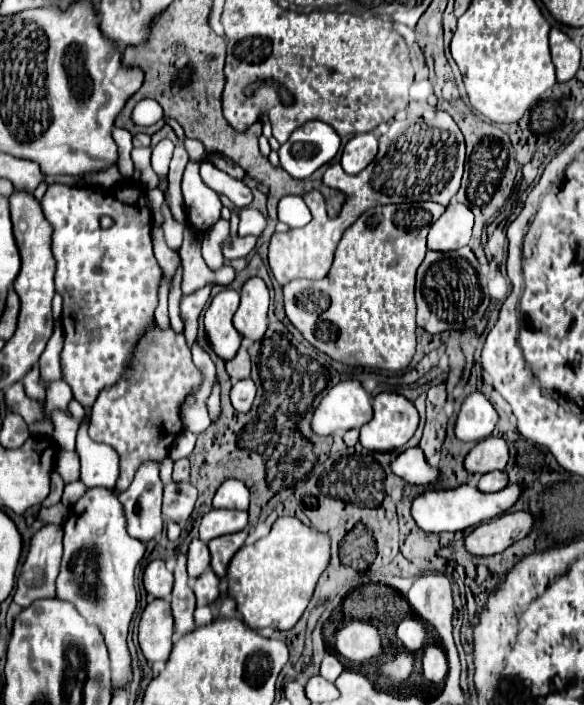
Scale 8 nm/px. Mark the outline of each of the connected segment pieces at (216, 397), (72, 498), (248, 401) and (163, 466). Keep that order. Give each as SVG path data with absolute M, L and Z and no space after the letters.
M218 381L214 383L210 397L206 399L206 407L208 407L210 419L212 419L212 421L216 421L216 419L218 419L218 415L220 415L220 385L218 385Z
M74 481L74 483L68 483L66 489L64 489L64 495L62 495L62 503L66 505L72 505L76 503L76 499L80 499L84 493L86 493L86 485L82 481Z
M242 379L238 383L234 383L232 391L230 391L230 397L232 397L232 407L240 413L248 413L250 407L252 407L252 401L256 397L256 385L252 379Z
M168 453L164 461L160 464L160 478L164 485L168 485L172 482L173 464L174 463Z

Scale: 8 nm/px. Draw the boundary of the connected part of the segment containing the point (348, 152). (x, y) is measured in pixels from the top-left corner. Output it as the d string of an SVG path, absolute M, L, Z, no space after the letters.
M360 133L354 135L342 149L342 169L348 175L358 175L374 157L378 151L378 139L372 133Z

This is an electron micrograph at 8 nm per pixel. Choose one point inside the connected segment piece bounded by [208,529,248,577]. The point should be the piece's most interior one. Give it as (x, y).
(222, 549)

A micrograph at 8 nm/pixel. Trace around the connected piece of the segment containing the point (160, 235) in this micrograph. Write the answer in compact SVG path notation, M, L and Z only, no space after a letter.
M154 227L152 229L152 243L154 243L154 255L158 259L158 265L162 267L162 271L168 275L168 279L172 279L178 263L180 263L180 257L176 251L172 251L168 245L166 245L166 239L164 239L164 231L162 227Z

